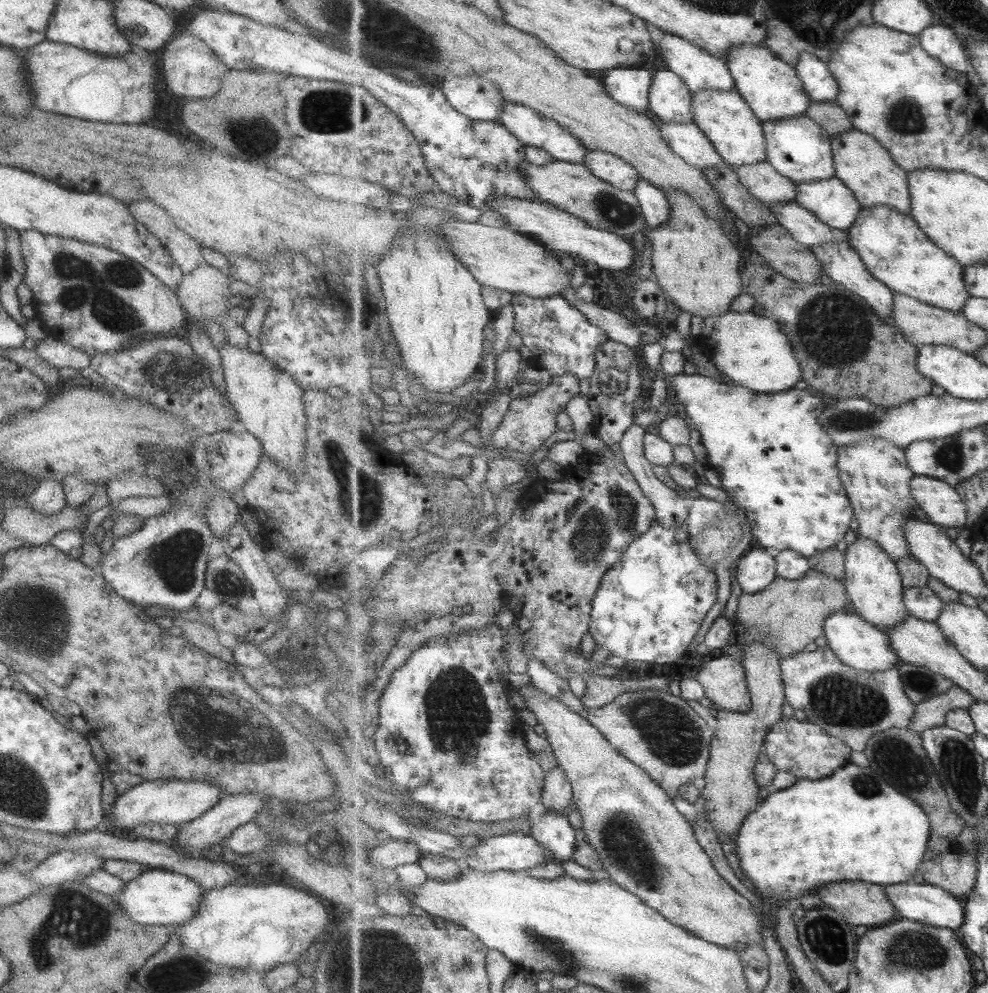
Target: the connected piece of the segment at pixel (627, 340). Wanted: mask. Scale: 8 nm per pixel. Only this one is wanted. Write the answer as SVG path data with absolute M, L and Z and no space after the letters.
M567 289L561 294L587 316L591 324L602 328L611 340L630 347L639 344L641 332L621 312L602 308L592 301L585 302L577 296L575 289Z

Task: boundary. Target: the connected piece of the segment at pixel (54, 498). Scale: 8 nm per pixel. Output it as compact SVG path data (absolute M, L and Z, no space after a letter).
M54 477L43 479L37 485L33 492L24 499L25 507L36 510L43 515L53 515L66 505L63 485L61 482L55 481Z

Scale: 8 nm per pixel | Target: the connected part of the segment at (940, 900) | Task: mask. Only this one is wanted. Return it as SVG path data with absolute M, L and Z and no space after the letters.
M927 882L924 883L901 883L886 885L886 895L895 905L899 918L909 918L919 923L939 928L952 928L959 930L966 919L966 908L964 901L955 898L953 894L943 890L940 886L933 886Z

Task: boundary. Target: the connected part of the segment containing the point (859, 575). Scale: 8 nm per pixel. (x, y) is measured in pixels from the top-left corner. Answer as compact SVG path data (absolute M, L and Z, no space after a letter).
M858 536L847 546L846 550L846 590L850 602L857 614L867 622L887 632L889 627L902 623L910 614L906 607L906 589L902 581L898 564L878 542L867 537Z

